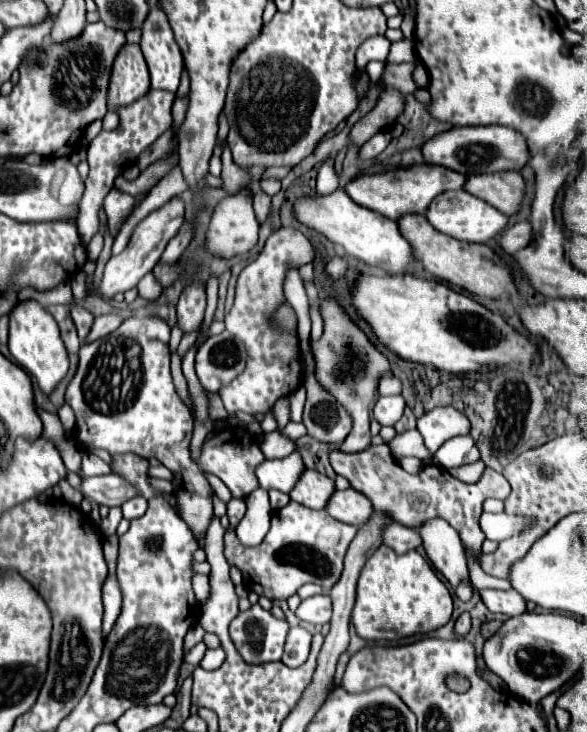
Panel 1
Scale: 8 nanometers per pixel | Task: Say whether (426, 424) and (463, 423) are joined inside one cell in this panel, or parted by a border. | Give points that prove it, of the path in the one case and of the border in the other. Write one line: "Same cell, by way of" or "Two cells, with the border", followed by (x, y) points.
Same cell, by way of (431, 431)

